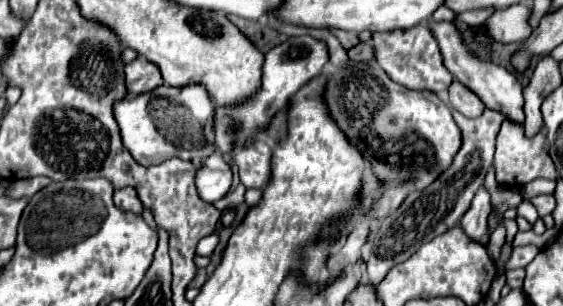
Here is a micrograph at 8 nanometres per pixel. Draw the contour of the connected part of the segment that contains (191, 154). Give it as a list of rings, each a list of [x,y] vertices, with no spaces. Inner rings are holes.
[[[200,84],[182,88],[160,86],[152,92],[124,98],[120,104],[116,104],[116,122],[120,124],[124,146],[142,166],[162,164],[170,158],[200,162],[216,154],[218,150],[214,144],[214,116],[216,112],[208,90]]]

